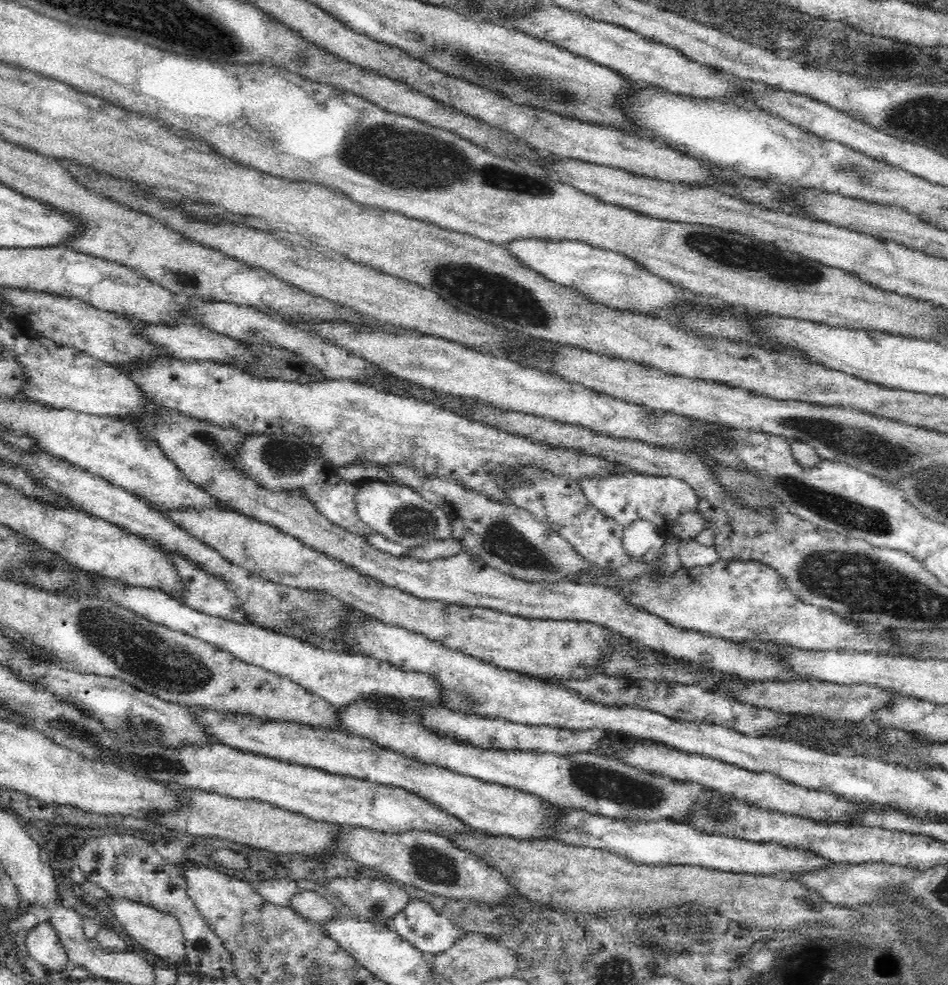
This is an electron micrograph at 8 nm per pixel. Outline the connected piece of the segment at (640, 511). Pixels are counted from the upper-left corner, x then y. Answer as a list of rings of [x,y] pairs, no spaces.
[[[635,471],[626,476],[621,474],[608,476],[604,480],[584,478],[580,486],[591,506],[617,522],[622,528],[628,528],[636,520],[645,520],[660,528],[661,537],[664,539],[670,538],[670,534],[673,534],[675,521],[680,520],[682,514],[699,512],[696,491],[687,482],[674,477],[644,475]]]

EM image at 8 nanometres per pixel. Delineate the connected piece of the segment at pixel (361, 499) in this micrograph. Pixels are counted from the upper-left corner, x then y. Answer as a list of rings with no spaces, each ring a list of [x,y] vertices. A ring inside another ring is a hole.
[[[370,480],[358,481],[358,487],[358,515],[388,540],[416,548],[425,546],[430,540],[444,541],[454,536],[450,517],[437,504],[426,500],[414,489],[402,484],[383,484]]]

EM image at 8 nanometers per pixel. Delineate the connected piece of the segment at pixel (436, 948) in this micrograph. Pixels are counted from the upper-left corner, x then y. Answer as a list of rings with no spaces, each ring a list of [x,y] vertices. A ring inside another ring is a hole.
[[[412,898],[410,904],[391,921],[398,936],[422,952],[438,954],[460,937],[461,932],[428,902]]]

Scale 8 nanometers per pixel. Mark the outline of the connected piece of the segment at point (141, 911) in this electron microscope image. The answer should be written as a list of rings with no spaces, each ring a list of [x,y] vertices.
[[[116,898],[116,902],[112,904],[111,911],[113,912],[113,920],[118,920],[124,926],[126,934],[134,942],[138,942],[144,950],[164,958],[171,968],[180,969],[183,964],[186,964],[185,936],[181,924],[175,916],[170,916],[166,912],[146,904],[120,900],[119,898]]]

